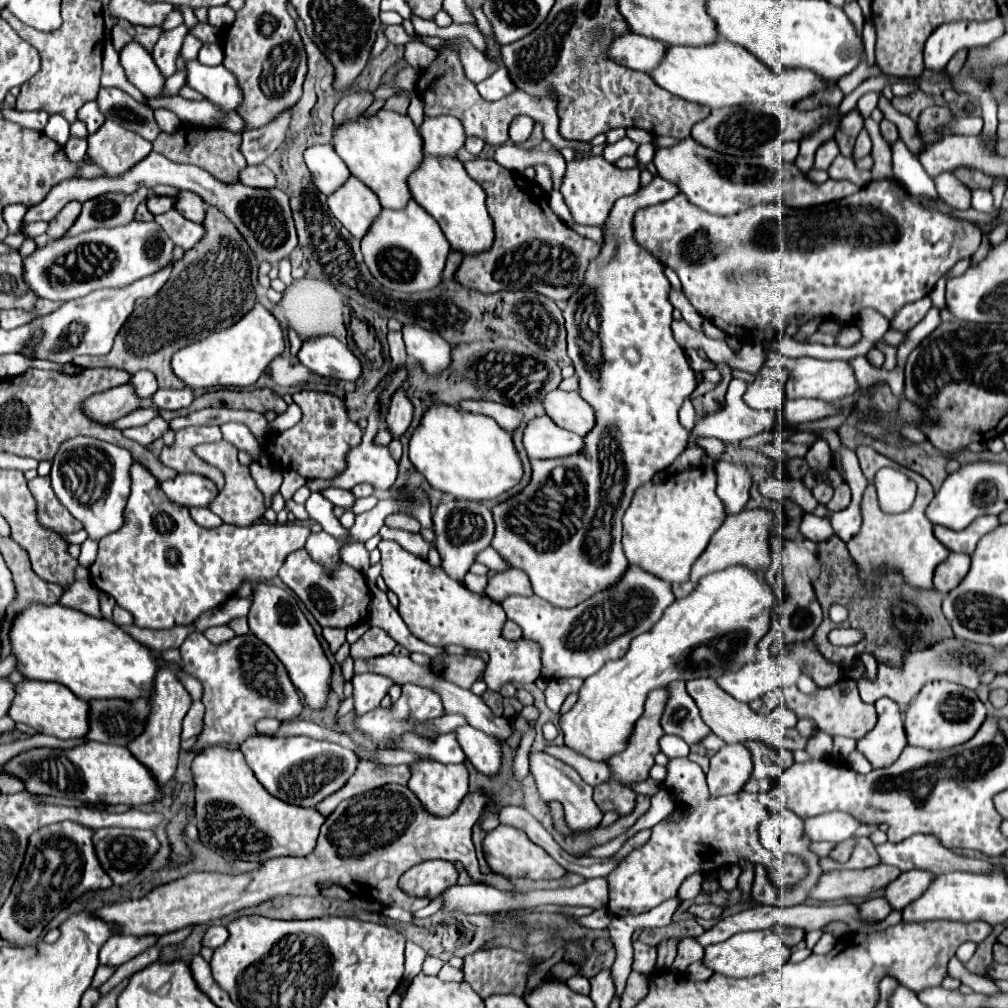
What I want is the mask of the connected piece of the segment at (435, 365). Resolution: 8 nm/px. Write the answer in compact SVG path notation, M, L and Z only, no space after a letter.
M404 326L402 334L406 352L418 360L424 374L436 376L448 370L452 364L452 348L444 338L440 338L440 334L420 326Z

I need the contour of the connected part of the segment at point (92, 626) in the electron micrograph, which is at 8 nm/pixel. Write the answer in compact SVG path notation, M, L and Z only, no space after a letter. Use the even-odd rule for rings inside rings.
M32 604L24 612L18 614L14 620L12 632L12 652L18 658L18 670L32 678L32 680L46 680L46 682L60 682L68 686L78 698L124 698L128 702L138 698L150 698L154 692L154 676L158 672L158 658L156 654L126 634L120 626L106 618L94 618L74 608L66 608L60 604L42 606Z

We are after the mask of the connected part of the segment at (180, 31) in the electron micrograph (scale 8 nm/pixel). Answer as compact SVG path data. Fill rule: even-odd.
M184 24L178 28L166 30L166 32L162 32L160 40L156 42L156 46L152 50L154 62L166 78L176 72L176 58L180 56L180 48L184 44L186 34L188 34L188 28Z

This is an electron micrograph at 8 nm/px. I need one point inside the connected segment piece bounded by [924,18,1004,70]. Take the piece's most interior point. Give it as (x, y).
(946, 40)

